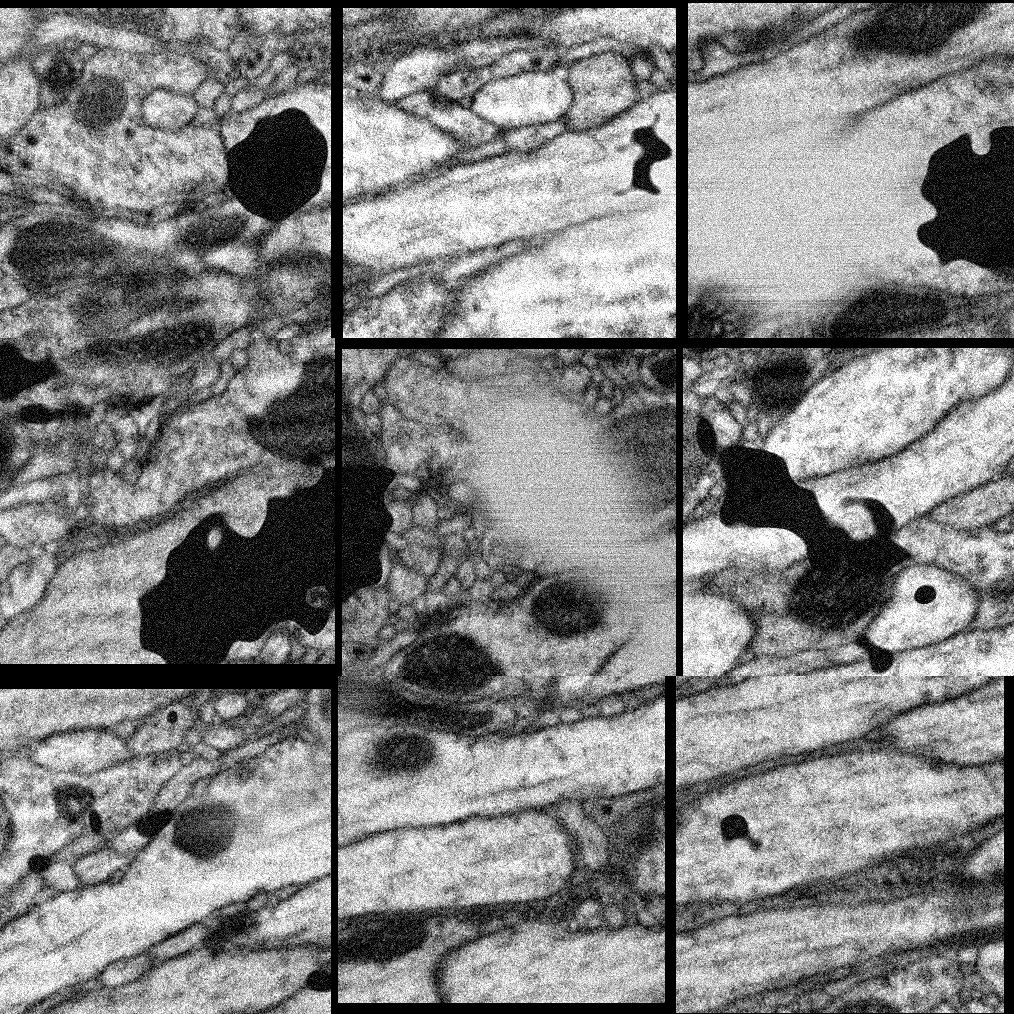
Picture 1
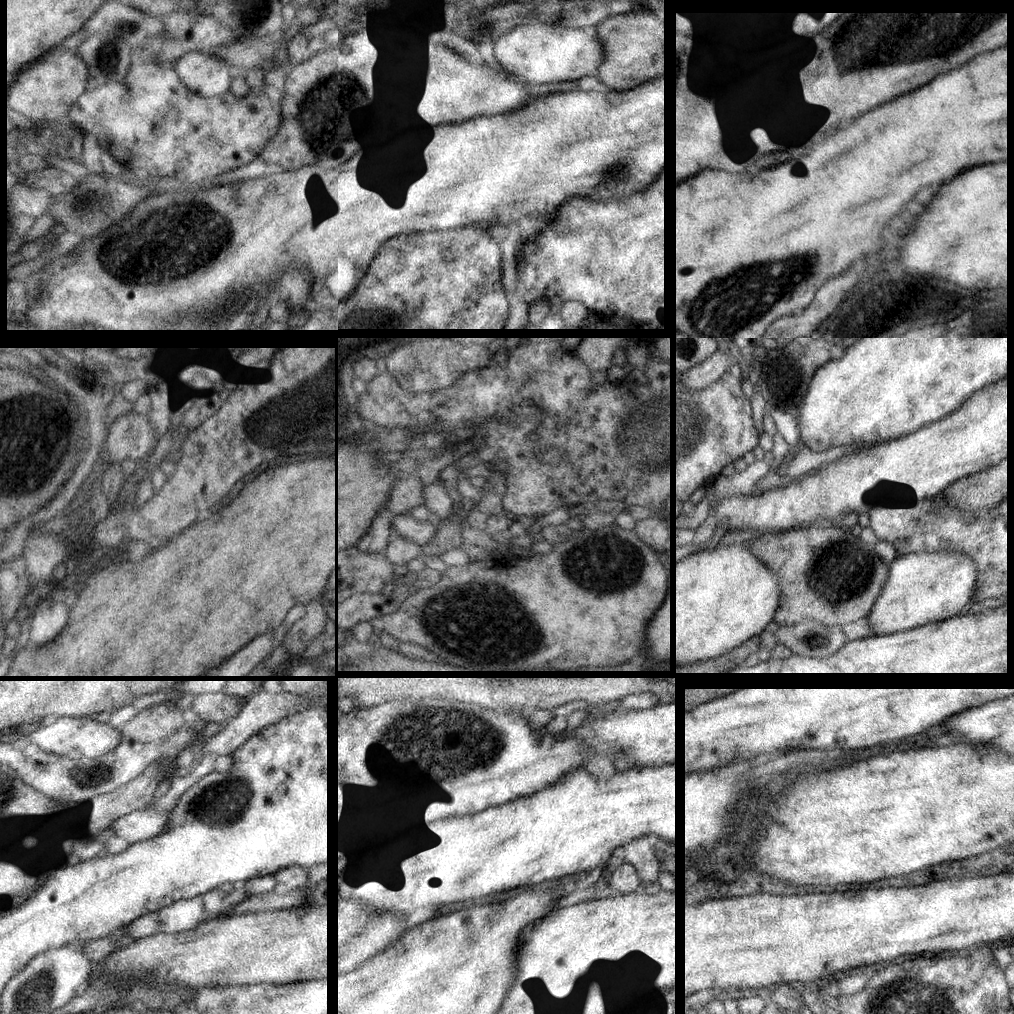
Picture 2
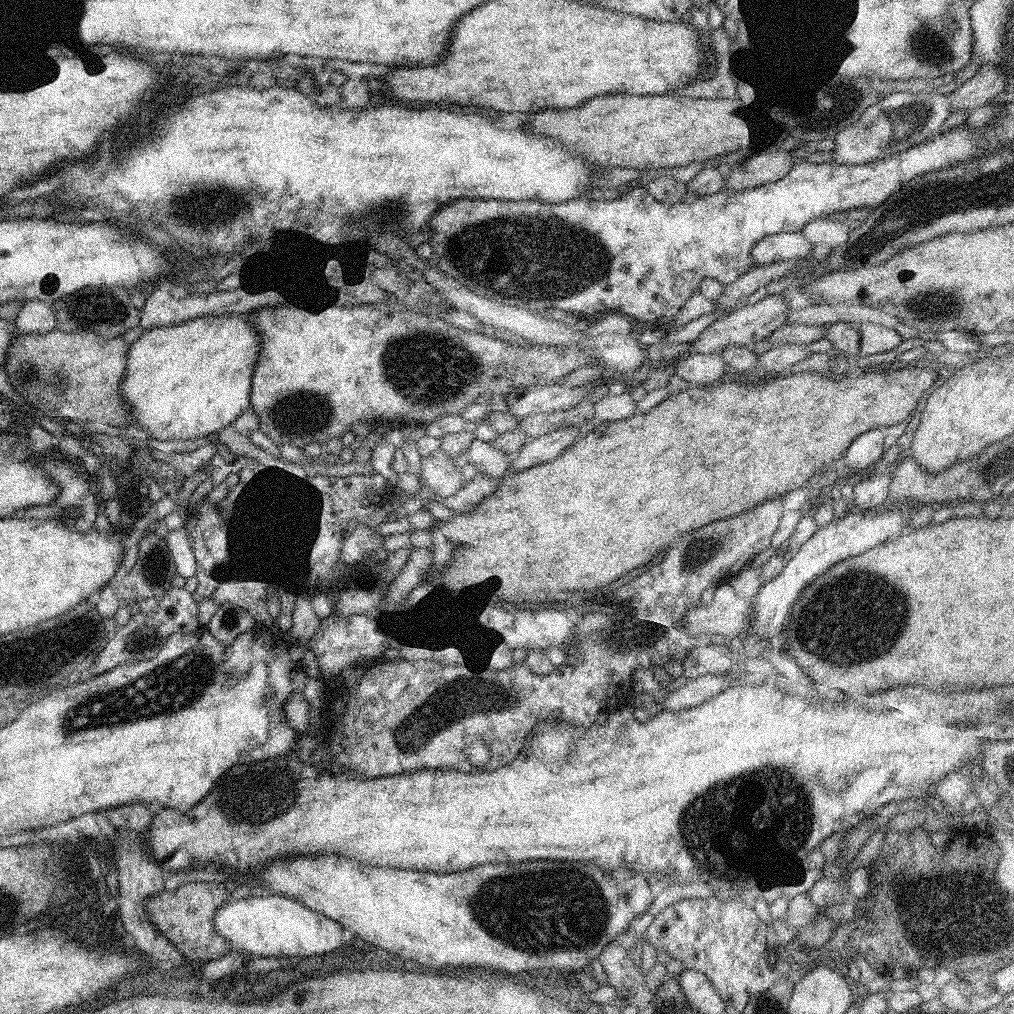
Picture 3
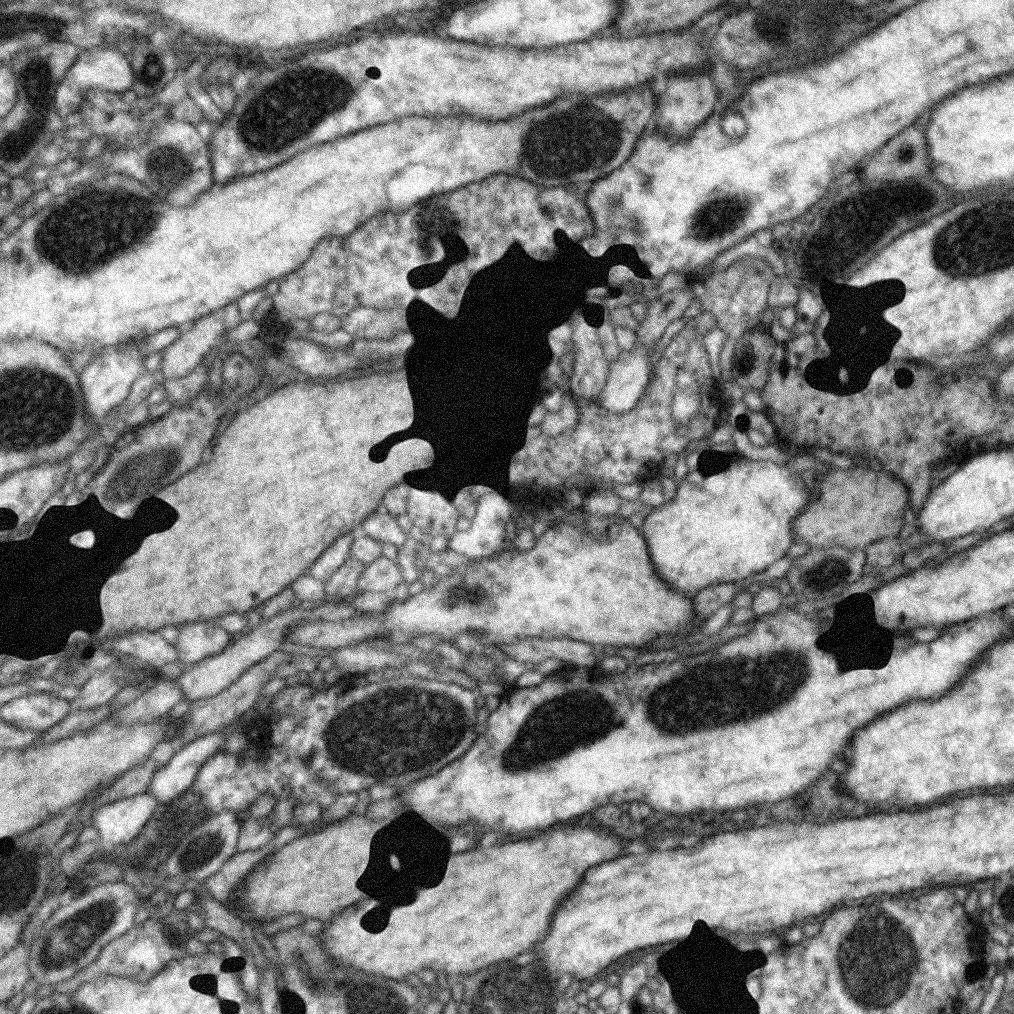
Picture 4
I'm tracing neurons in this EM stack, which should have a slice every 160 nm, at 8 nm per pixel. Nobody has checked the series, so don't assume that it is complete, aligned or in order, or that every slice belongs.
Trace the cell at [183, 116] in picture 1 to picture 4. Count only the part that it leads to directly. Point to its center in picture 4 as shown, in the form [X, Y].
[102, 69]

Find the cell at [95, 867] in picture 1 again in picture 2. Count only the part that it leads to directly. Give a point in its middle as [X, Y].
[141, 825]

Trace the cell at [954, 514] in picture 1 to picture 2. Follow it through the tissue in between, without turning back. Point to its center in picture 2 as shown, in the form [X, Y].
[984, 490]

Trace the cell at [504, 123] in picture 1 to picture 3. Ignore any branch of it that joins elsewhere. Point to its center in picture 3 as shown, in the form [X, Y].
[263, 925]

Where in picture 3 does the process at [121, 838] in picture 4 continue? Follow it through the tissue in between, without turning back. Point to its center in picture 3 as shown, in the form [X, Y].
[835, 233]

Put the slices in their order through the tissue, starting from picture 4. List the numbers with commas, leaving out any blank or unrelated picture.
4, 3, 2, 1

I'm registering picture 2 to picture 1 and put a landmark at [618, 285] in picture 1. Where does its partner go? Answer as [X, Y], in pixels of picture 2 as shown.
[623, 252]

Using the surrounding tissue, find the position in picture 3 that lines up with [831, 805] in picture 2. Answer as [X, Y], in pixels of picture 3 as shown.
[137, 139]

